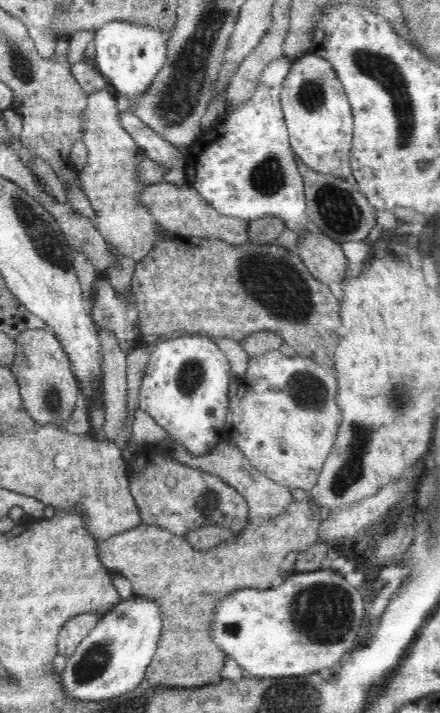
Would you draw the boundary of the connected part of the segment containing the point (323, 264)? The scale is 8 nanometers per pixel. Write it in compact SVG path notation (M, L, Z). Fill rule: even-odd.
M316 227L300 233L303 237L297 244L297 252L316 282L327 285L342 282L347 270L347 259L340 243Z

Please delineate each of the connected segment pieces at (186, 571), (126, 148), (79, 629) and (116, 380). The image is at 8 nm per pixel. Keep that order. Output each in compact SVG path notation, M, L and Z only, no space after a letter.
M310 498L298 501L290 501L290 504L277 517L258 525L248 524L244 530L236 534L236 540L230 544L222 544L210 552L199 552L194 549L185 537L172 534L170 531L156 526L140 523L138 526L120 534L114 538L100 541L98 551L103 566L123 574L131 583L134 595L154 599L162 608L162 632L160 636L160 648L146 672L146 680L152 686L182 686L182 688L194 688L204 686L222 679L220 670L224 668L226 654L222 654L218 646L214 646L210 634L210 625L215 615L214 606L218 606L222 599L232 591L238 589L267 589L270 582L276 576L283 574L281 570L282 560L292 550L304 551L319 541L318 527L327 516L328 510L324 510Z
M107 89L89 96L88 104L81 112L84 121L83 142L88 148L88 160L79 172L79 179L83 192L94 207L95 227L116 252L138 262L155 247L162 226L154 221L154 215L139 198L149 184L140 179L136 166L148 156L138 150L136 141L122 127L118 114L117 99Z
M86 612L81 616L70 618L60 629L57 638L58 653L69 659L74 654L76 647L95 627L95 624L102 615Z
M99 330L100 344L102 347L103 360L103 382L102 389L104 393L104 414L106 424L104 424L103 438L114 442L116 434L125 427L126 417L128 416L128 407L126 402L126 351L118 345L118 338L110 331Z

